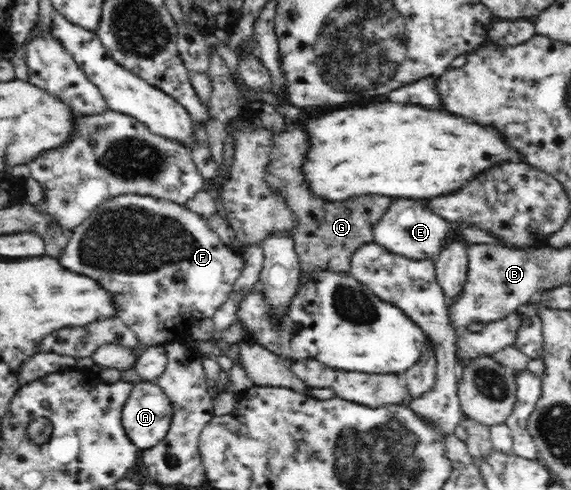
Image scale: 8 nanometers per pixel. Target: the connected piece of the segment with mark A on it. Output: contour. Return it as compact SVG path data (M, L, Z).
M154 382L132 383L127 399L120 409L122 426L127 437L141 451L145 451L159 445L167 435L173 410L166 393Z

